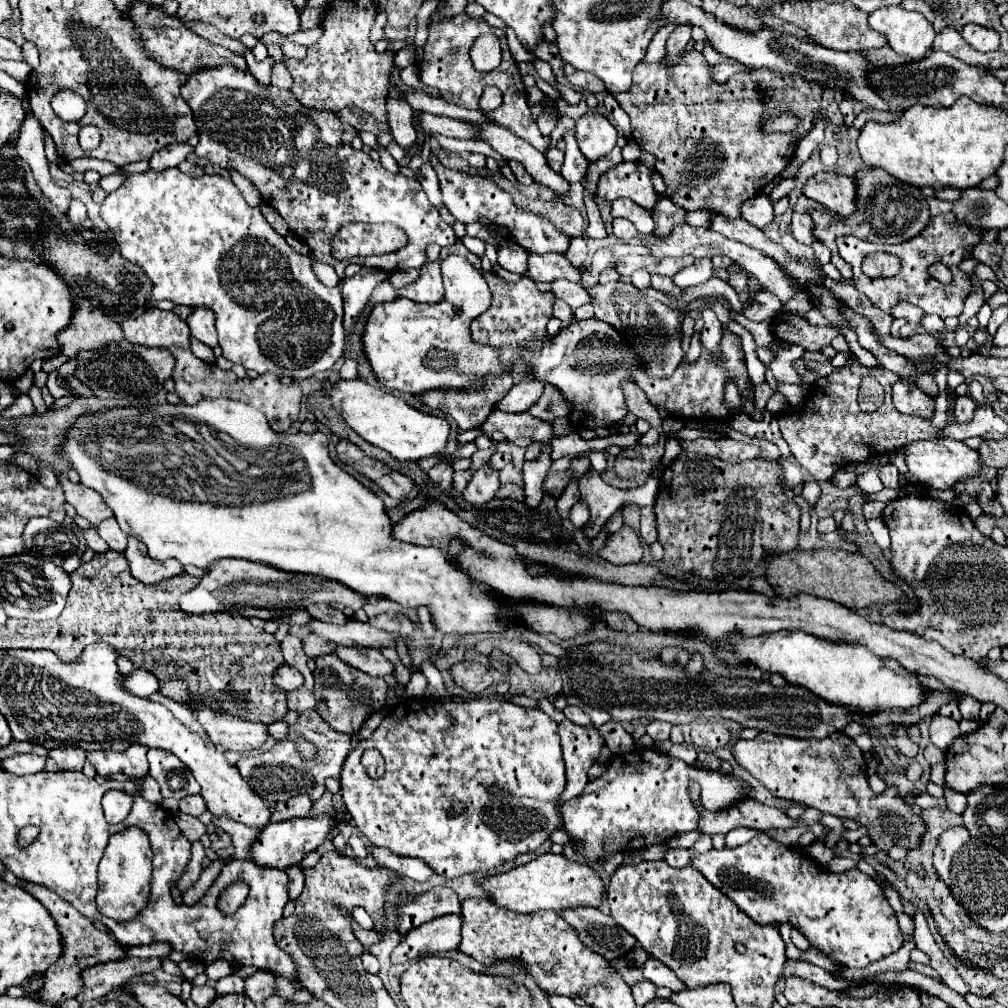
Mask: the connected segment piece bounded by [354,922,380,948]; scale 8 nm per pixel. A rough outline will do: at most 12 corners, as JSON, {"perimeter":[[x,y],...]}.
{"perimeter":[[354,922],[354,934],[370,948],[372,944],[380,942],[380,934],[374,930],[362,930]]}

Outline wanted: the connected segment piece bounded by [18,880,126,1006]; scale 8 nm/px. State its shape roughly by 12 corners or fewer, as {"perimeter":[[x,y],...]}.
{"perimeter":[[24,884],[50,912],[64,956],[40,990],[54,1006],[76,998],[84,968],[126,958],[72,904],[40,884]]}

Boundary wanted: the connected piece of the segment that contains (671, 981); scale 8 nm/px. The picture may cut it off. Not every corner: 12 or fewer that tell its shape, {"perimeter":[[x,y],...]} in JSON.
{"perimeter":[[656,958],[644,964],[644,978],[680,992],[686,988],[676,974]]}

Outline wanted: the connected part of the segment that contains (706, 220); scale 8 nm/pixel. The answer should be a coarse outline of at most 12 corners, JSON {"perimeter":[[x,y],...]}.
{"perimeter":[[686,212],[684,222],[690,226],[710,226],[714,212]]}

